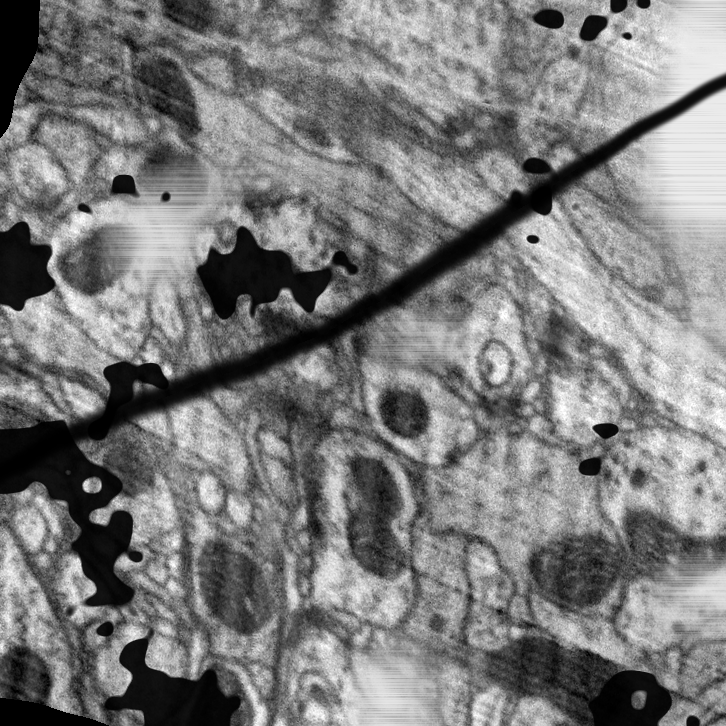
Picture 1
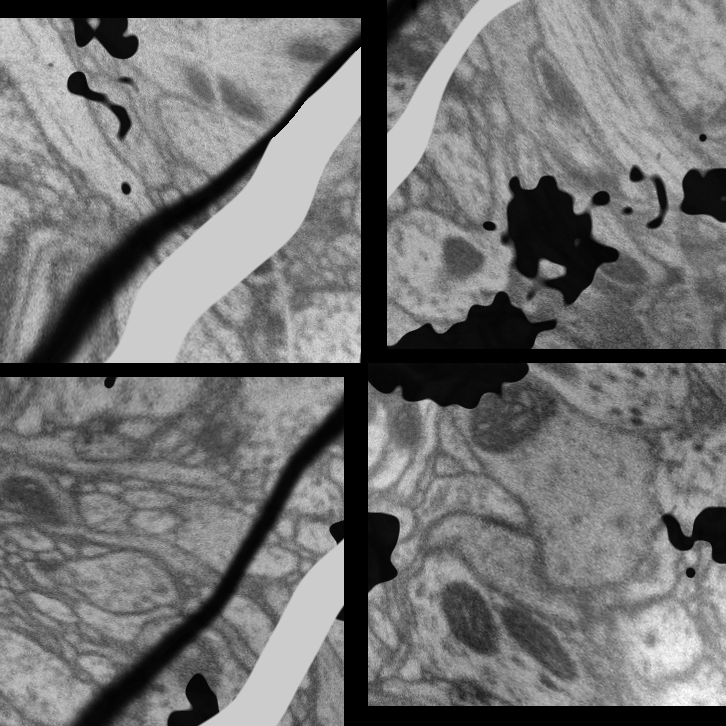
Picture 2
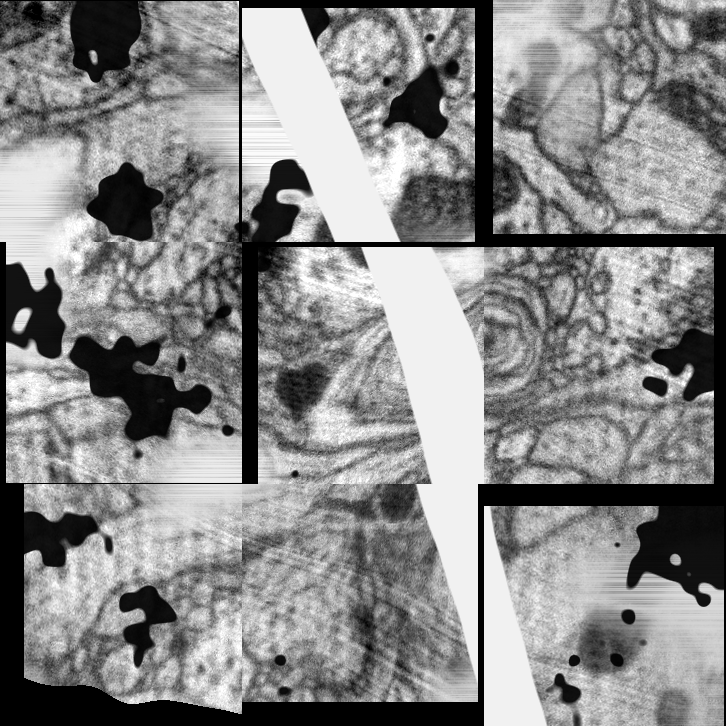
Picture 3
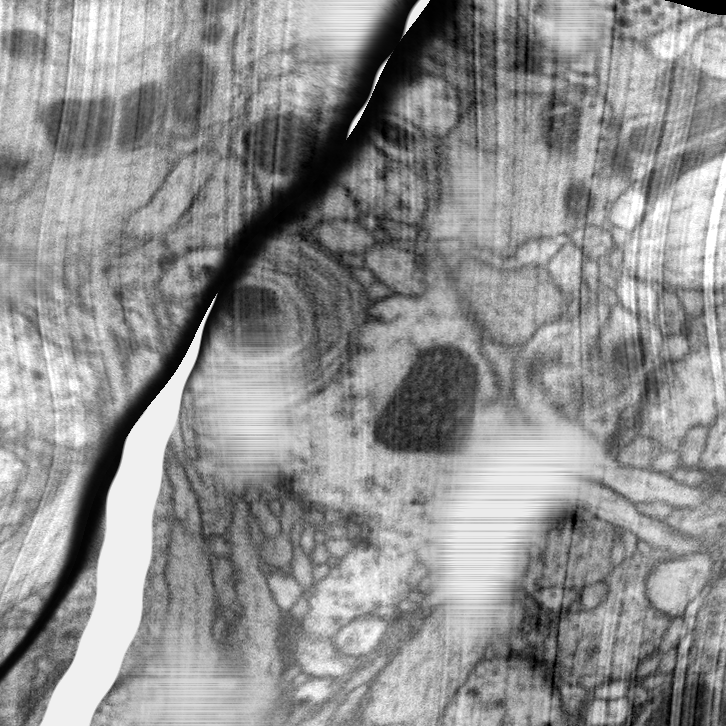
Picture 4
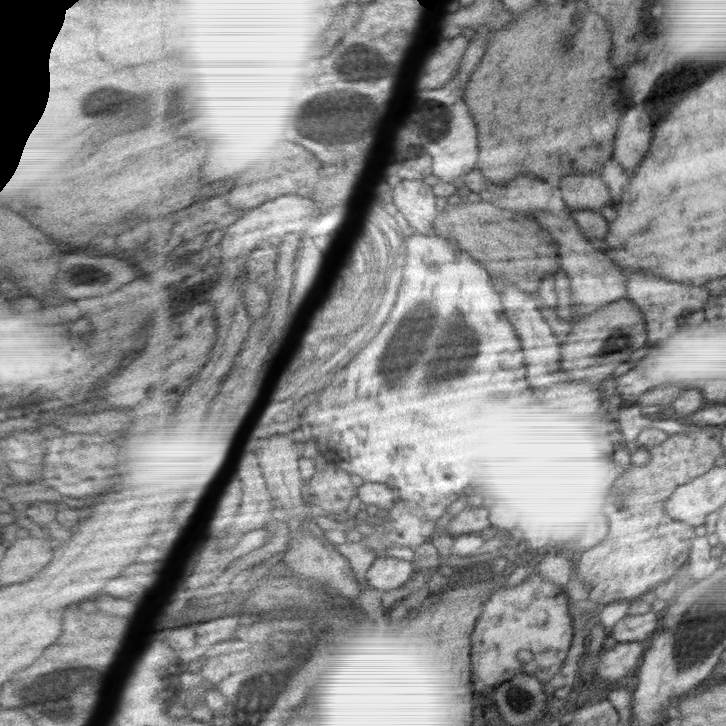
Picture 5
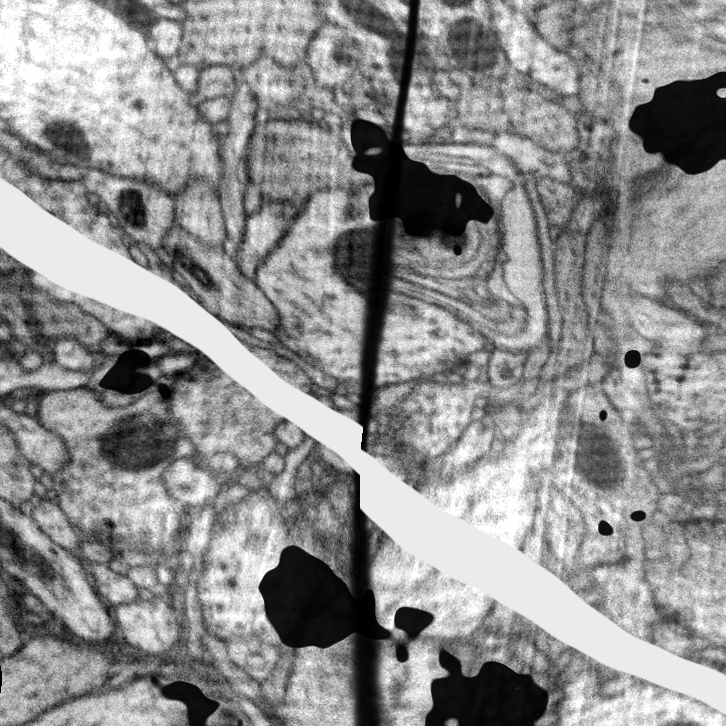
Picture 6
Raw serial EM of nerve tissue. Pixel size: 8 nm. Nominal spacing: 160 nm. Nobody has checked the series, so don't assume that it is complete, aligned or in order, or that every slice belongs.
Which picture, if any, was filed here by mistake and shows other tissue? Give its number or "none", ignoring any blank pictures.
none

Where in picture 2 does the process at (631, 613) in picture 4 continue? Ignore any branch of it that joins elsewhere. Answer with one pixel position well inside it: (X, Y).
(122, 582)

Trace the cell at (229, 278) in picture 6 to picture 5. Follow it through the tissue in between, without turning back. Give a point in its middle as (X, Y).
(599, 343)

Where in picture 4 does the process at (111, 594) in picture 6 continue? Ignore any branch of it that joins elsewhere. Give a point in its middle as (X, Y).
(605, 714)

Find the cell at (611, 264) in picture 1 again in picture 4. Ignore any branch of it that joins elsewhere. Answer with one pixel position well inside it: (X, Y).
(226, 202)

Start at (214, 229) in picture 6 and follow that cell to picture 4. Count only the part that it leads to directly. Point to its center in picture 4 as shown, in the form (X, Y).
(566, 267)

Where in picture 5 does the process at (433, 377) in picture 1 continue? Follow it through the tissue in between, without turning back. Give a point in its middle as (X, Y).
(415, 201)

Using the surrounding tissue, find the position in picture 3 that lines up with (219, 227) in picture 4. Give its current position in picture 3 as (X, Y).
(554, 437)

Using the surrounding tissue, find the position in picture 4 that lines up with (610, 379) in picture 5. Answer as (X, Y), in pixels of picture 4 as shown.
(609, 425)

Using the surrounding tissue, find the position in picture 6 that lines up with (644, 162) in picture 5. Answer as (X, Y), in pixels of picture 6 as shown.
(149, 65)

